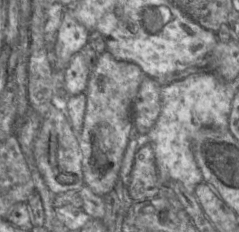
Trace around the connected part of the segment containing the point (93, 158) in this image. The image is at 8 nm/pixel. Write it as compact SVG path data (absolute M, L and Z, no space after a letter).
M108 51L98 56L97 63L90 72L85 91L86 110L78 142L82 154L84 183L101 197L113 190L119 179L122 159L134 134L132 105L144 76L137 64L118 61Z

